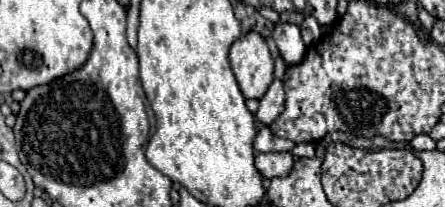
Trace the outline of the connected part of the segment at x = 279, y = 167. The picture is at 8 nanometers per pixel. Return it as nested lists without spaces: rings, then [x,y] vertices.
[[[256,153],[256,169],[262,177],[286,177],[292,171],[294,159],[290,153]]]

